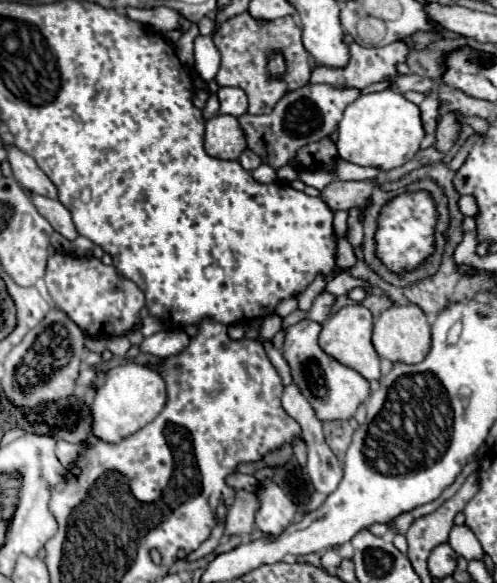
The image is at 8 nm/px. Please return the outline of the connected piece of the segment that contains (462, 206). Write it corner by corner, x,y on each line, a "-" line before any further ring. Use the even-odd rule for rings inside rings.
463,195
463,197
459,197
459,201
457,201
457,207
459,207
459,211
461,211
463,215
469,215
469,217
473,217
473,215
477,213
475,197
471,197
471,195

